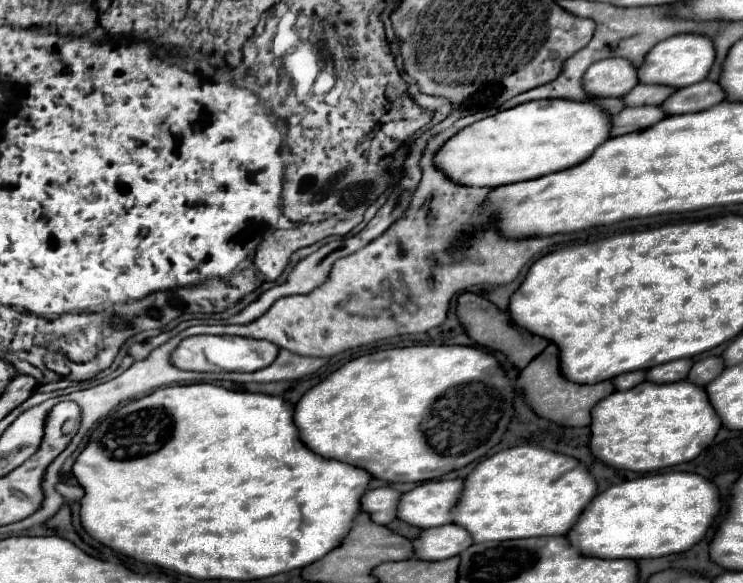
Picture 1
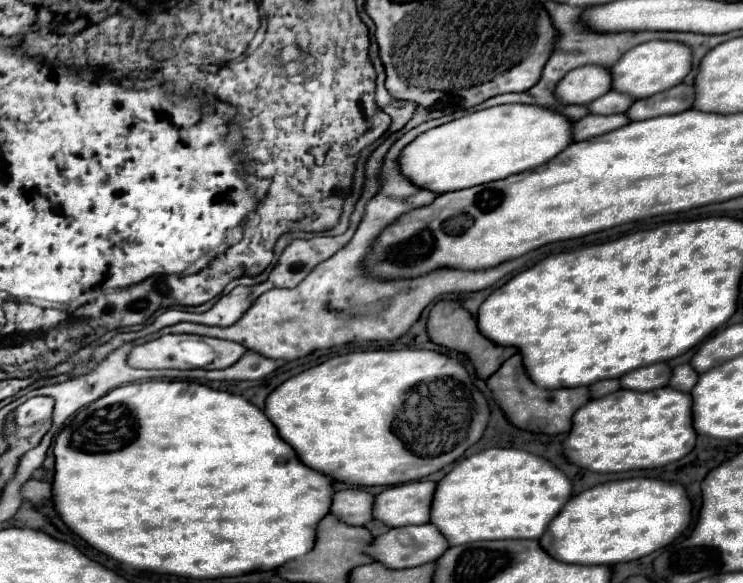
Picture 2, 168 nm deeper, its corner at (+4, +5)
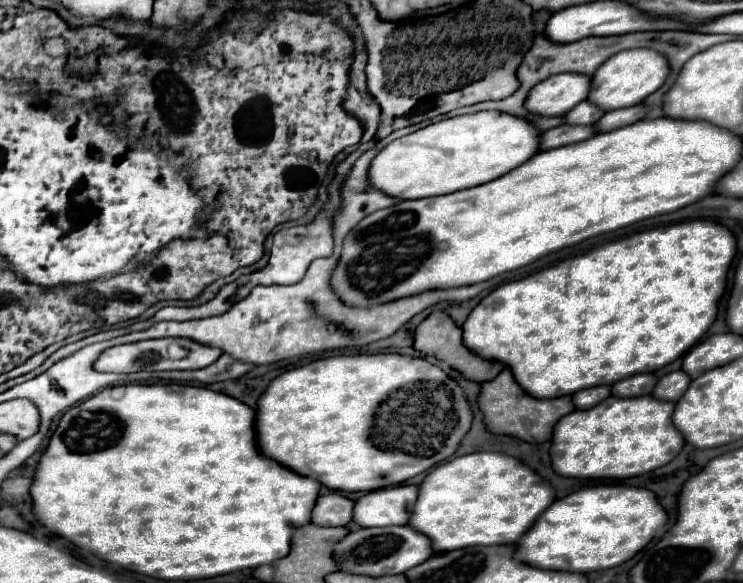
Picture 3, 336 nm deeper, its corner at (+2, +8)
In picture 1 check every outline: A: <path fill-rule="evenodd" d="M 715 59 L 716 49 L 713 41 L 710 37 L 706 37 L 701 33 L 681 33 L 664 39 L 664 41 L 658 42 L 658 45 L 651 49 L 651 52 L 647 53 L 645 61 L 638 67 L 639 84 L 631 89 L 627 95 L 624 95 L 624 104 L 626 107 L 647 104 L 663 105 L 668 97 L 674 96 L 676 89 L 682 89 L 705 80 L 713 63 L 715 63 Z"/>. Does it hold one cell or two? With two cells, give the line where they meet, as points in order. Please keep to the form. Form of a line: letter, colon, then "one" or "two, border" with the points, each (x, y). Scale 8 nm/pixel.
A: two, border (639, 83), (663, 83), (673, 85), (676, 88)

